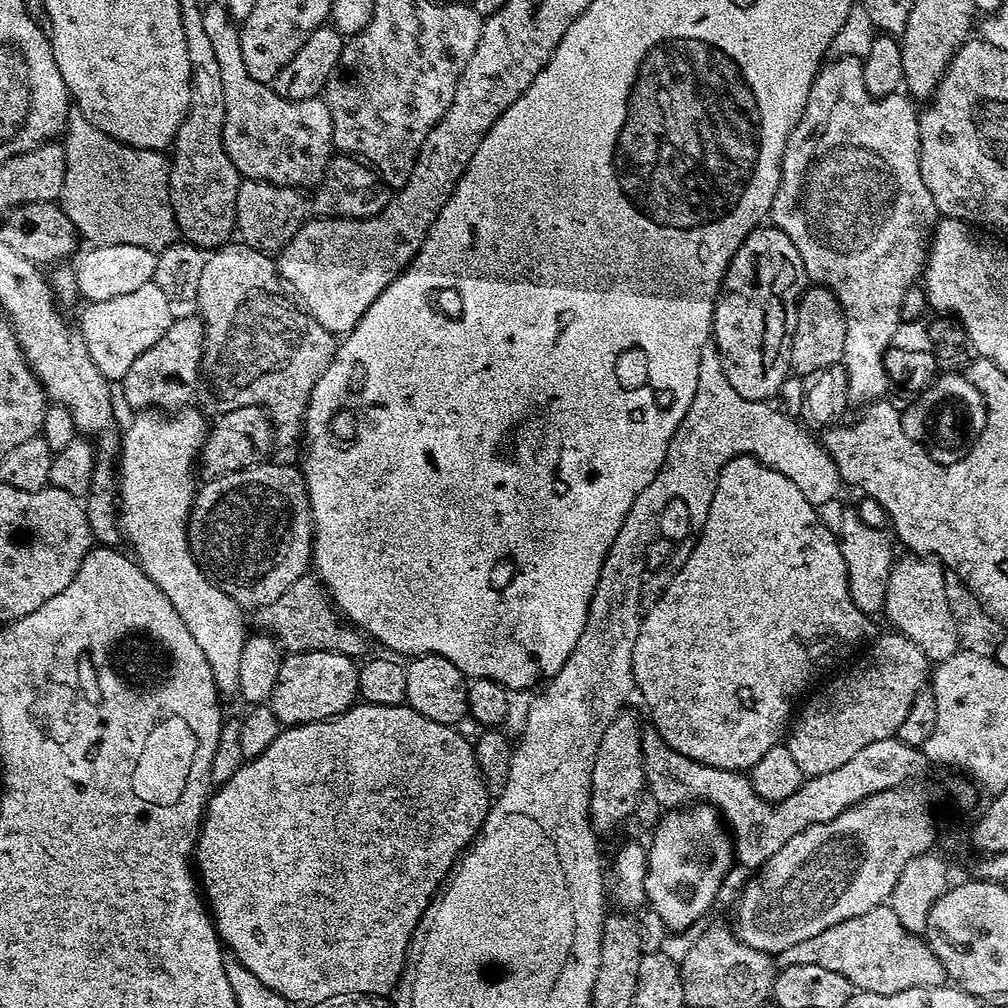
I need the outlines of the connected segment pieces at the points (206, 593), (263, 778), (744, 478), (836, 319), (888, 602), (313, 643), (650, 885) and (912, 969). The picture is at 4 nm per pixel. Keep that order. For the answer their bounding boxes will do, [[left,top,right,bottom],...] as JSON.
[[118,406,246,698],[194,702,490,1006],[632,456,878,772],[788,287,846,377],[882,554,960,662],[255,574,369,658],[645,802,734,933],[778,903,945,994]]

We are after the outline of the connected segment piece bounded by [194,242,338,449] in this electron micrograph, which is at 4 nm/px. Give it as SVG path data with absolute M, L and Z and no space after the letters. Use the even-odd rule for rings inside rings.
M239 242L223 244L207 253L194 308L204 324L200 375L203 383L208 383L213 398L221 404L219 407L224 410L242 406L264 408L272 420L272 435L277 449L299 441L314 382L318 382L318 378L322 378L322 370L330 366L336 353L337 337L327 332L289 295L276 268L276 260L269 253L259 252Z

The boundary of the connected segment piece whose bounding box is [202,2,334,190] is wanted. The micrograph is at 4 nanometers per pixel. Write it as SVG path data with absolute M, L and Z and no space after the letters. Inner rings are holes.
M223 3L203 5L202 26L214 45L218 70L222 73L222 95L226 98L224 145L226 154L230 154L230 162L234 162L241 177L250 180L301 190L315 189L334 155L328 105L320 98L278 98L272 87L250 78L246 62L242 62L240 29L237 21L232 20L224 9Z

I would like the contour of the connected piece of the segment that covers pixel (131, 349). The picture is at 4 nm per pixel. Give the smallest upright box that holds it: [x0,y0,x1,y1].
[78,283,174,382]

